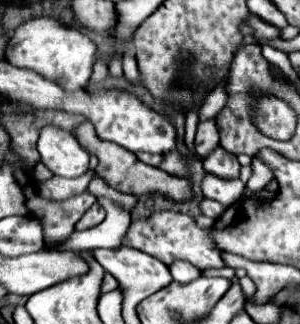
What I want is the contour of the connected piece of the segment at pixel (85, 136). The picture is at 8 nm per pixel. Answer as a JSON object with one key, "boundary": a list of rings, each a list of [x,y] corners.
{"boundary":[[[83,122],[81,126],[77,126],[75,138],[79,140],[79,144],[87,152],[91,152],[99,158],[97,172],[99,172],[99,176],[103,176],[103,180],[107,180],[107,184],[111,184],[111,188],[119,188],[119,192],[127,192],[127,194],[135,194],[135,196],[149,194],[149,192],[161,192],[161,194],[165,194],[169,198],[175,198],[175,200],[191,198],[191,186],[185,178],[177,178],[177,176],[171,176],[171,174],[167,174],[167,172],[163,172],[155,166],[147,166],[141,160],[137,160],[137,156],[133,152],[129,152],[129,150],[125,150],[117,144],[99,140],[89,122]]]}

